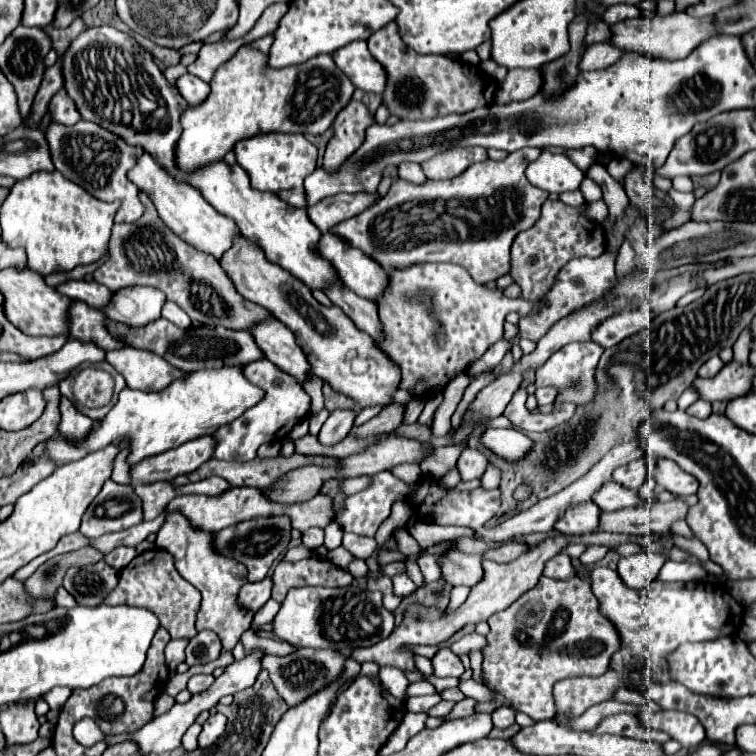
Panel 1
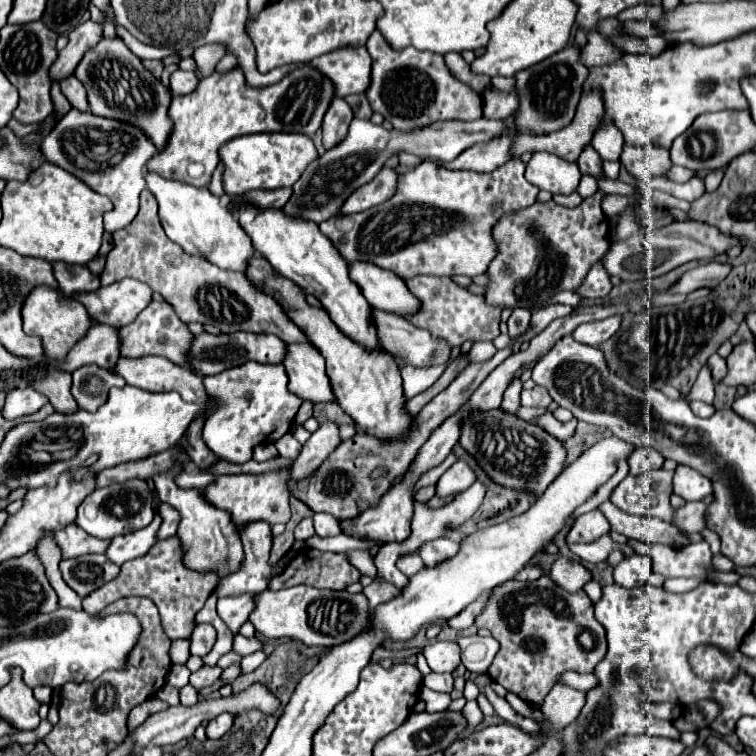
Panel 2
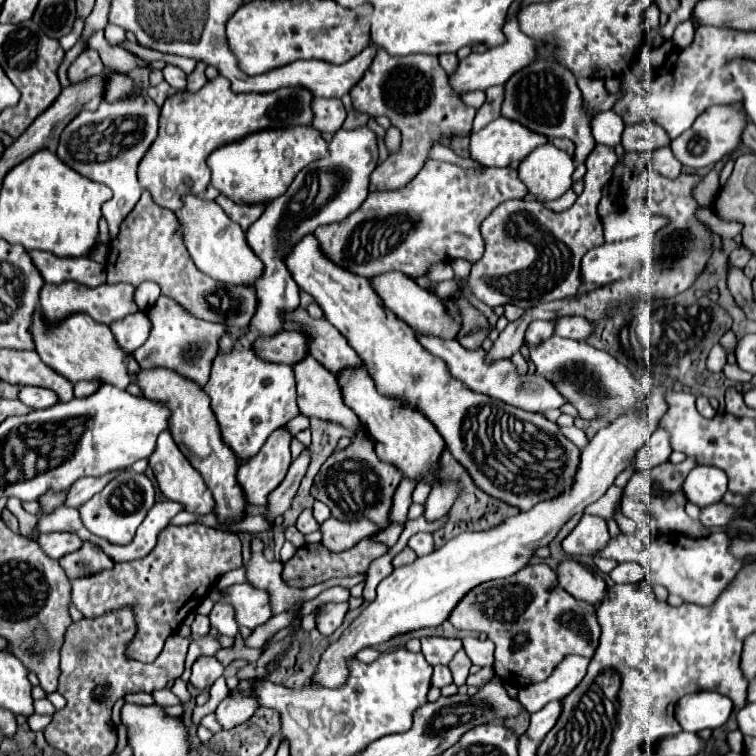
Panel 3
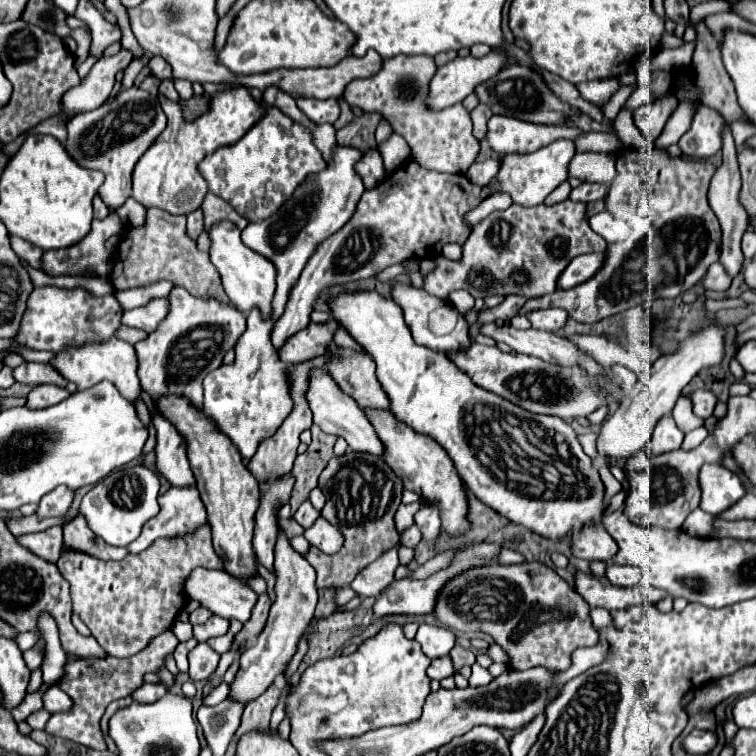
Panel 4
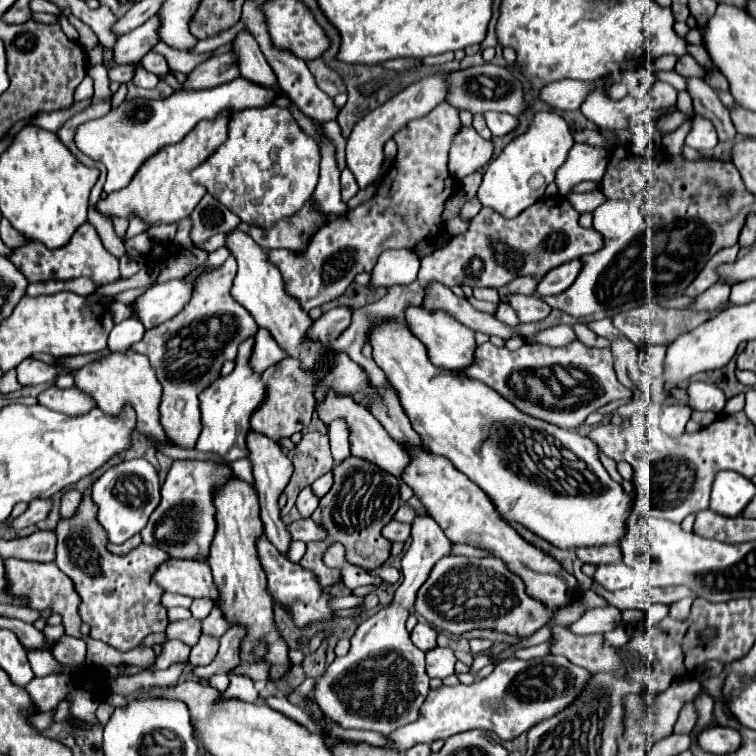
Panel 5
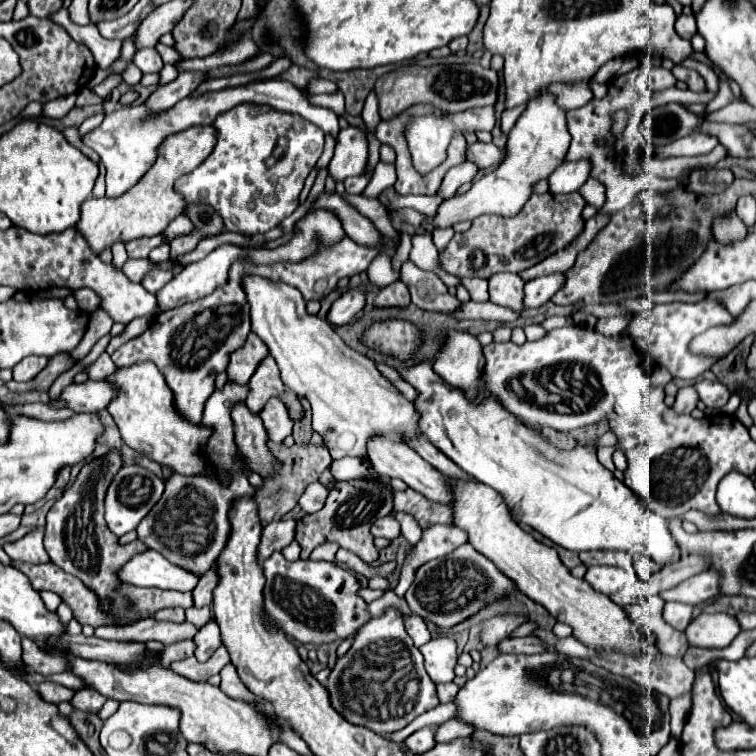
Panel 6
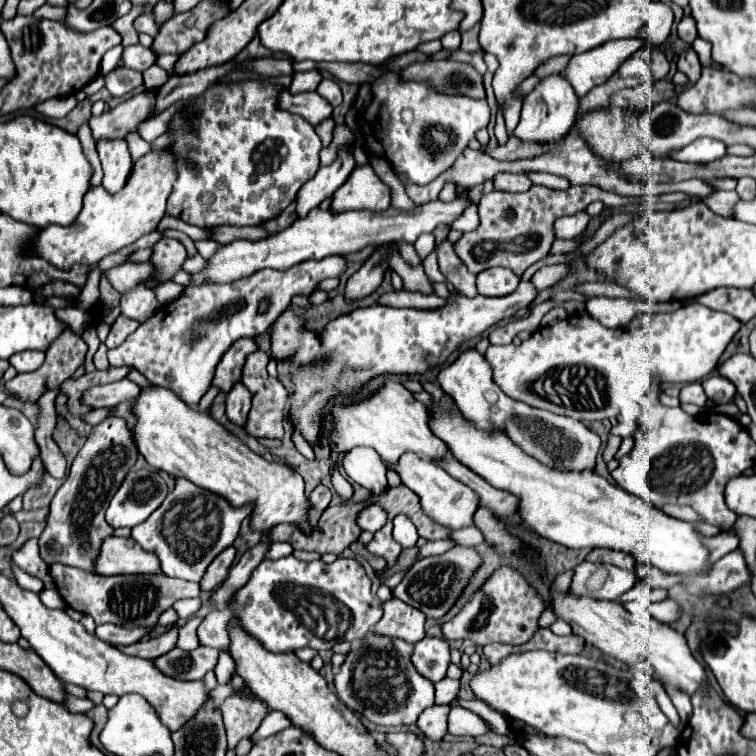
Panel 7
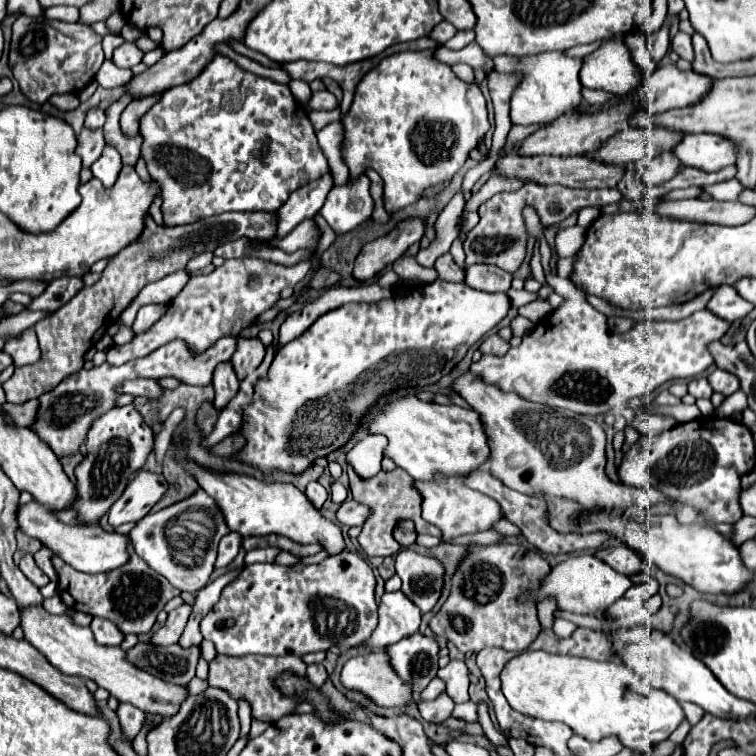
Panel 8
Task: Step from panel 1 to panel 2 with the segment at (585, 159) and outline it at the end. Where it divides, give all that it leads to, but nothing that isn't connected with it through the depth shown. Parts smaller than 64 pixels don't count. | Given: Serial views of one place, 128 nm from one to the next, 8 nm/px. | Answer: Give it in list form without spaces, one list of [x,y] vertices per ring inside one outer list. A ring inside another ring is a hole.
[[[598,92],[582,94],[574,122],[558,132],[552,132],[552,134],[546,134],[540,138],[528,136],[528,144],[530,144],[528,152],[548,150],[552,154],[558,154],[564,160],[576,162],[580,150],[590,144],[590,140],[594,136],[594,128],[598,126],[602,114],[604,114],[604,104],[602,104]]]

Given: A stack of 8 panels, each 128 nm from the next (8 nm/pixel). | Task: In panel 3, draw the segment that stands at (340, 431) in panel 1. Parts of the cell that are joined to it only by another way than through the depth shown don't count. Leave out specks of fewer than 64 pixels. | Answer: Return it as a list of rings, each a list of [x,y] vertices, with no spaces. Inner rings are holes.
[[[304,448],[304,452],[290,464],[290,470],[288,470],[284,482],[268,496],[268,516],[270,518],[276,518],[288,510],[288,506],[292,504],[292,498],[308,470],[308,464],[310,464],[310,452],[308,452],[308,448]]]

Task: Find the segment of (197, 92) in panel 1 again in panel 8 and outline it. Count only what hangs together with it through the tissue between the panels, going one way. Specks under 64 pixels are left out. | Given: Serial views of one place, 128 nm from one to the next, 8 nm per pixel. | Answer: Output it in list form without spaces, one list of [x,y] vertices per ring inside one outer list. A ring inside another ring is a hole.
[[[124,42],[120,48],[114,50],[112,62],[120,68],[132,68],[132,66],[140,64],[142,58],[144,58],[144,52],[140,52],[140,48],[136,48],[136,44]]]

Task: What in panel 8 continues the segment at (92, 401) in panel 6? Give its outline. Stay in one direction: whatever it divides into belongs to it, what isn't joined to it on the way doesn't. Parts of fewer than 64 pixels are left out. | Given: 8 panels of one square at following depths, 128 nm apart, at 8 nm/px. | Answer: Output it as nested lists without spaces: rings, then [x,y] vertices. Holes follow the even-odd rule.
[[[136,378],[136,380],[126,380],[116,388],[118,394],[130,394],[130,396],[146,396],[146,398],[158,398],[162,394],[162,388],[158,386],[156,380],[148,378]]]

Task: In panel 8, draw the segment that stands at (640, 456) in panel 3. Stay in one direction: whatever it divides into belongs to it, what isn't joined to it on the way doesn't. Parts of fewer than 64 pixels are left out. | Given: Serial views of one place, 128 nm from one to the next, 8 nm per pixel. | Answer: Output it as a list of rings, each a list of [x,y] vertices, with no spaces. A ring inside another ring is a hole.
[[[698,378],[698,380],[690,380],[688,382],[688,394],[694,398],[710,398],[712,396],[712,388],[708,386],[706,378]]]

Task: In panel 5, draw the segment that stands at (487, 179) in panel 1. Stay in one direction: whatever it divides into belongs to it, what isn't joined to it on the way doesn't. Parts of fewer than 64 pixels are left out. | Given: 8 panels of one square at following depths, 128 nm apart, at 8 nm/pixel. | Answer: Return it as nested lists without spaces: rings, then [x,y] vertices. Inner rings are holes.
[[[446,102],[440,104],[438,108],[434,108],[424,118],[412,120],[400,132],[394,134],[394,140],[398,144],[396,160],[394,160],[392,168],[386,172],[386,176],[382,178],[376,194],[370,200],[348,210],[348,214],[344,214],[344,216],[332,218],[330,224],[326,224],[324,228],[320,228],[316,232],[316,236],[312,236],[308,250],[304,254],[292,254],[288,250],[268,250],[270,260],[274,264],[278,264],[280,272],[284,274],[286,292],[290,296],[296,296],[296,300],[300,300],[300,306],[304,308],[304,312],[310,312],[312,308],[322,306],[324,302],[334,300],[340,294],[344,294],[344,290],[354,282],[354,278],[360,272],[372,272],[372,268],[378,262],[378,256],[384,250],[390,250],[390,248],[414,250],[420,242],[434,240],[436,234],[442,232],[444,206],[460,190],[460,182],[458,180],[454,182],[454,178],[448,174],[448,166],[446,166],[448,164],[448,148],[450,148],[452,138],[456,136],[458,128],[460,128],[458,110]],[[262,330],[260,334],[256,334],[254,352],[252,352],[252,358],[250,358],[254,372],[264,372],[266,368],[270,368],[272,364],[276,364],[284,358],[286,358],[284,352],[280,352],[280,346],[276,344],[276,340],[272,340],[268,330]]]

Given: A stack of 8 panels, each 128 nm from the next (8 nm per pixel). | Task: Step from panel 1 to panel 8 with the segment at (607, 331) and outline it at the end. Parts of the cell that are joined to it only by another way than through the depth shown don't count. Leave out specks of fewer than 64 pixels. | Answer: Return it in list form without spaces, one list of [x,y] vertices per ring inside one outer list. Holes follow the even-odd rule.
[[[474,264],[466,268],[466,284],[474,290],[482,292],[508,292],[512,282],[512,274],[502,268],[488,264]]]

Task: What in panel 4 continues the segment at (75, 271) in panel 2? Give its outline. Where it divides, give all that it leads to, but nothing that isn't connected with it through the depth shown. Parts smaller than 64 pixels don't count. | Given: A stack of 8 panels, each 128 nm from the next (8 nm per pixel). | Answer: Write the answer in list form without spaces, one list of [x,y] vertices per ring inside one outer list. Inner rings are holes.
[[[10,236],[10,244],[12,244],[12,248],[16,250],[16,254],[18,254],[24,262],[28,262],[28,264],[30,264],[32,268],[36,268],[36,270],[42,270],[42,254],[44,254],[44,250],[28,244],[26,240],[20,240],[18,236]]]

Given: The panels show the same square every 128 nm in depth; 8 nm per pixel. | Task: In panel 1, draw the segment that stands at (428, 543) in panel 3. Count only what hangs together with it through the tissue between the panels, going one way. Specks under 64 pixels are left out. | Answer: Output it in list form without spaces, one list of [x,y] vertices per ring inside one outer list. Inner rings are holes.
[[[448,552],[440,560],[444,580],[450,582],[452,586],[476,586],[476,582],[482,580],[484,568],[482,568],[482,558],[480,556],[466,556],[460,552]]]

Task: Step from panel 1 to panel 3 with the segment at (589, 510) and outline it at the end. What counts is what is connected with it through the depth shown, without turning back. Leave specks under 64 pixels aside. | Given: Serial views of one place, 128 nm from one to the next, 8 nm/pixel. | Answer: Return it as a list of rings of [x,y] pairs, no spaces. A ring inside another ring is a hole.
[[[584,514],[578,526],[564,538],[562,548],[566,554],[586,554],[592,556],[596,550],[604,548],[606,542],[610,540],[608,536],[608,524],[604,518]]]

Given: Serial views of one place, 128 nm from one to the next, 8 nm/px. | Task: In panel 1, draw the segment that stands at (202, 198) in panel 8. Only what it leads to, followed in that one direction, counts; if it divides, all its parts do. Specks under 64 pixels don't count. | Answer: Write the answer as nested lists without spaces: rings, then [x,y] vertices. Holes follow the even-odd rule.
[[[258,134],[248,140],[240,140],[234,148],[236,162],[248,172],[252,186],[260,192],[280,192],[298,188],[304,184],[304,178],[316,170],[316,146],[308,142],[302,134]]]

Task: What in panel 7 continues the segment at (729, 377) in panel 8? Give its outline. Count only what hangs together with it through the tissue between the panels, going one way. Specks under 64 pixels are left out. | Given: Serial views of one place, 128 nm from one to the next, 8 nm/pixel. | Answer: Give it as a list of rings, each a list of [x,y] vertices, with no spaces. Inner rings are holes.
[[[720,374],[702,380],[702,388],[704,388],[708,400],[712,400],[716,406],[728,404],[728,402],[732,402],[732,398],[736,396],[734,384],[732,384],[730,380],[726,380],[724,376],[720,376]]]

